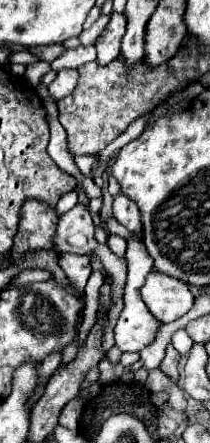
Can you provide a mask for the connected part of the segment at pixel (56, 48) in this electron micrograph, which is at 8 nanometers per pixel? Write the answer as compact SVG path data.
M52 45L52 47L34 47L34 49L30 49L30 53L34 53L40 61L54 61L60 53L64 51L64 47L62 45Z

